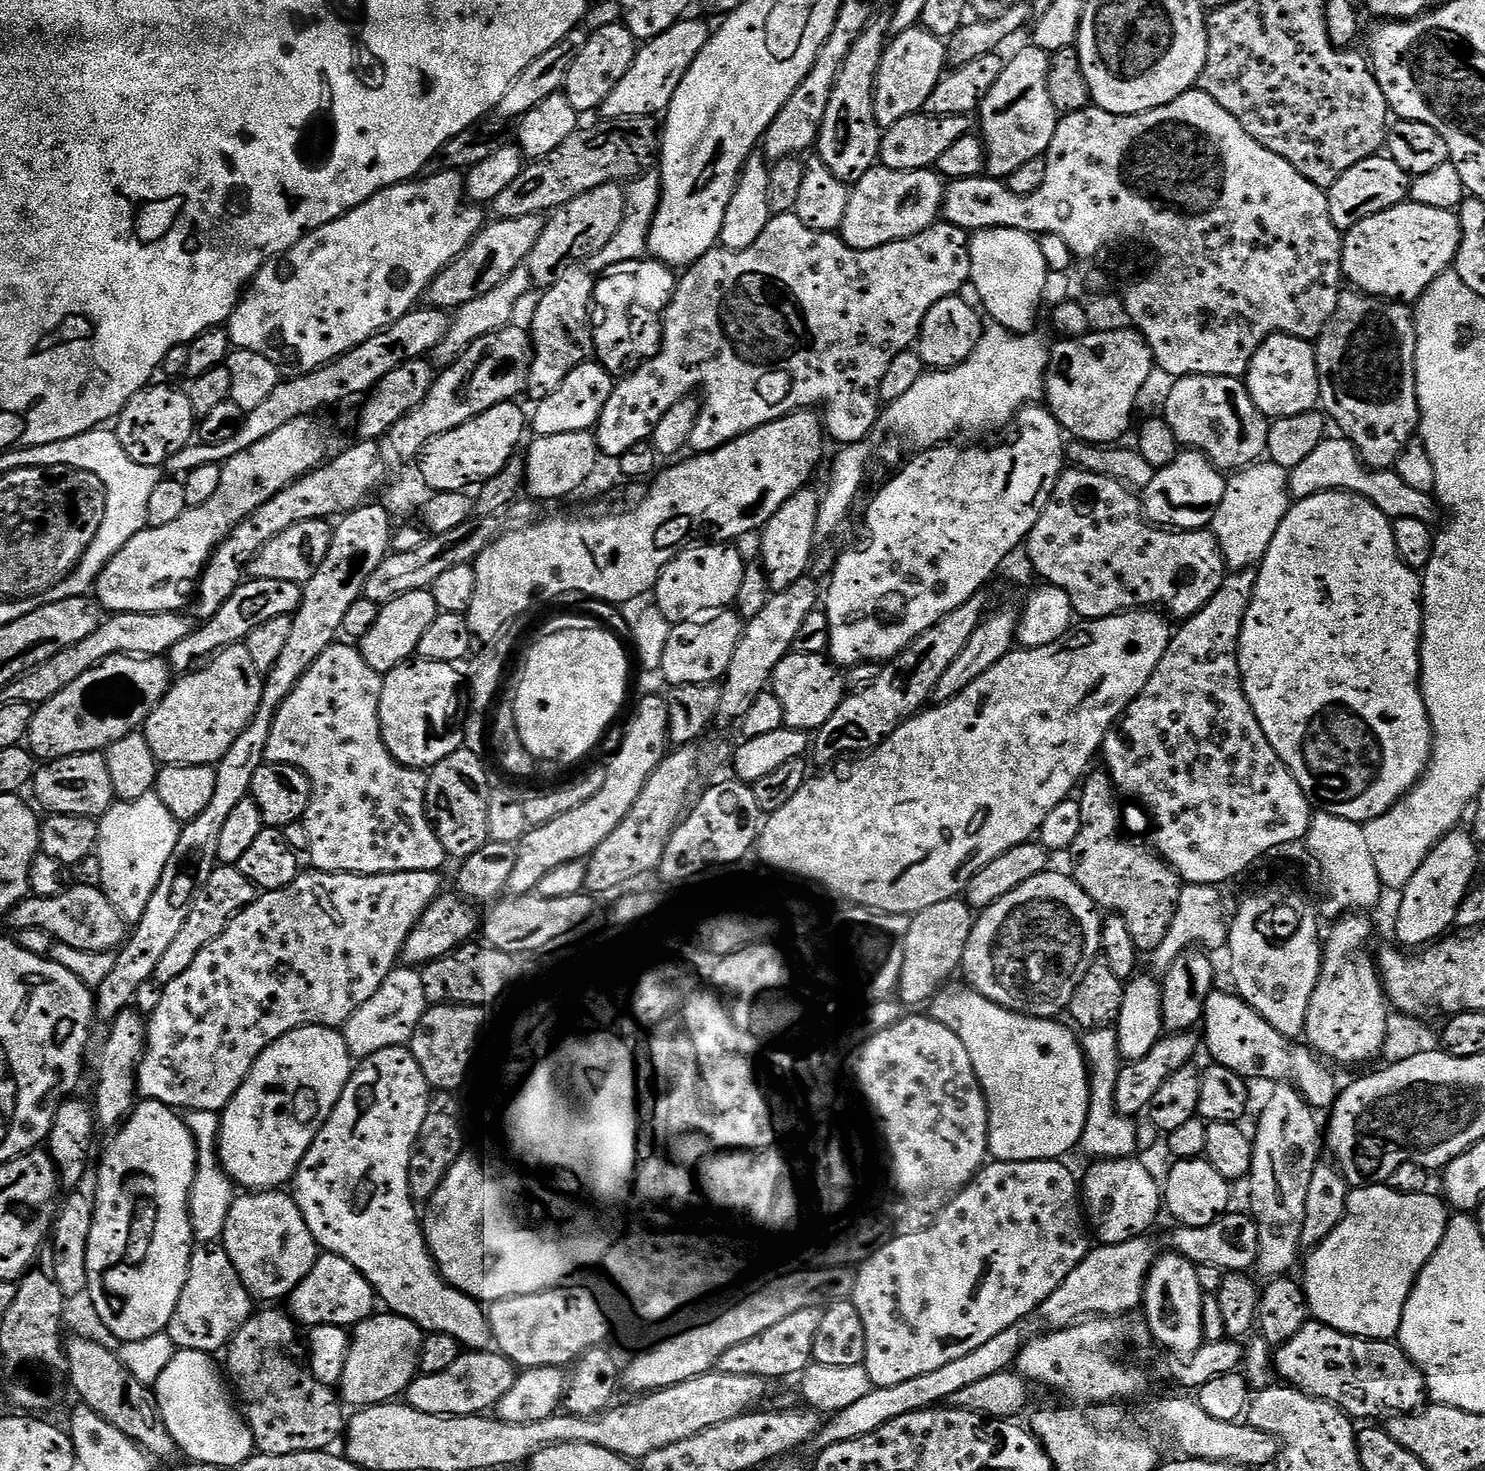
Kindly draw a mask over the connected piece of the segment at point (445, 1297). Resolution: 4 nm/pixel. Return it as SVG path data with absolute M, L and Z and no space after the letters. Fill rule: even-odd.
M411 1047L387 1048L363 1057L355 1065L330 1118L321 1126L320 1133L296 1167L290 1188L317 1245L325 1253L346 1258L346 1262L356 1267L368 1279L377 1297L388 1303L385 1304L387 1311L413 1320L425 1333L446 1334L465 1349L484 1350L493 1343L485 1309L481 1301L445 1283L423 1241L418 1216L416 1220L417 1205L408 1189L408 1163L428 1113L428 1092L430 1085Z

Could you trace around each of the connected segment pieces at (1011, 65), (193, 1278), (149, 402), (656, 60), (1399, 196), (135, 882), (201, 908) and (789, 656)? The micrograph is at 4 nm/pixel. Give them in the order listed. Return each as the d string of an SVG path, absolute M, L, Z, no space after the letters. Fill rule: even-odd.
M1035 46L1027 47L1005 63L998 82L994 82L994 90L986 94L978 109L978 128L981 128L989 176L1007 178L1014 174L1030 158L1044 156L1054 138L1058 113L1046 86L1050 56Z
M219 1243L197 1247L190 1258L186 1274L186 1286L182 1286L182 1298L174 1306L174 1314L166 1329L177 1349L198 1350L209 1354L227 1349L232 1335L252 1317L254 1301L246 1290L242 1278L230 1262L230 1254Z
M149 383L120 411L114 421L114 431L122 450L138 466L163 469L178 450L193 443L198 418L190 406L190 398L183 387L171 388L168 384Z
M685 18L679 20L670 30L658 34L653 40L639 45L630 70L626 70L626 78L610 90L606 102L598 109L599 115L606 120L626 118L627 116L656 116L670 106L670 98L674 98L674 90L678 90L678 82L690 70L694 58L706 46L710 28L700 20Z
M1377 154L1350 166L1350 170L1346 170L1346 174L1342 174L1342 178L1327 189L1330 218L1336 228L1347 230L1362 222L1362 218L1370 218L1382 210L1405 203L1411 191L1412 176L1402 170L1402 166L1398 166L1391 156Z
M155 791L142 794L142 798L133 800L122 800L113 803L112 807L99 817L100 839L97 843L95 855L101 860L101 884L106 898L117 910L125 922L135 922L142 918L142 910L146 910L146 902L150 902L150 894L158 886L158 878L162 878L162 870L166 870L166 861L170 858L170 853L174 851L174 842L178 842L178 834L181 825L162 806L162 798L156 796Z
M236 865L217 866L198 890L186 923L182 925L182 931L174 937L174 943L166 949L166 954L159 960L154 975L156 983L163 986L174 982L174 978L178 978L178 974L183 974L194 962L194 958L198 958L198 950L202 950L202 946L210 946L210 942L214 942L214 938L222 934L222 930L243 908L255 902L257 895L256 884L250 882L250 878L246 878L246 874L242 874L242 870L238 870Z
M793 650L784 655L782 662L778 662L778 666L774 666L770 690L778 698L778 702L782 702L782 714L787 727L800 728L803 726L808 730L818 730L827 722L830 714L834 714L834 710L838 710L838 706L844 701L846 676L841 665L833 662L827 655L818 652L797 652Z

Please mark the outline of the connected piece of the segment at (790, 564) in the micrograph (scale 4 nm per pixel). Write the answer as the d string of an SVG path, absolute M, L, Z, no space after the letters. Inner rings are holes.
M805 486L795 492L792 497L766 522L760 536L760 557L765 574L768 575L768 586L772 592L786 590L794 582L805 579L808 563L812 560L812 547L818 541L816 519L820 513L821 493L811 492L811 487Z

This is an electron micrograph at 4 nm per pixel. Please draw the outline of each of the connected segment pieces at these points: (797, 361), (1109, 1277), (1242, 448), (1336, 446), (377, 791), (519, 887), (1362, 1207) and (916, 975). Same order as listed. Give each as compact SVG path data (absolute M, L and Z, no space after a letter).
M795 211L783 212L773 216L769 220L766 230L750 246L735 252L723 246L711 248L706 255L698 258L694 264L687 265L686 271L676 281L676 289L673 291L672 300L664 309L662 321L664 321L664 337L660 340L660 352L656 352L641 368L636 368L625 380L615 381L610 402L606 402L606 410L602 410L600 421L596 423L594 435L596 447L612 458L618 458L630 450L630 446L643 444L651 437L652 431L658 426L662 414L670 410L679 400L689 395L699 384L704 384L704 392L708 395L702 404L703 423L712 424L712 432L720 436L723 432L731 433L735 424L740 432L749 432L763 424L774 422L783 416L789 416L797 410L808 410L812 404L825 404L828 412L836 416L836 424L828 424L827 435L837 440L837 445L858 444L867 441L872 427L877 427L882 411L880 391L882 390L882 377L886 369L898 354L909 351L917 343L920 327L934 302L938 302L947 296L955 296L961 291L963 284L967 285L971 278L971 258L969 248L969 233L963 228L947 222L937 222L931 228L927 228L922 234L914 238L906 238L898 242L890 242L886 246L878 246L874 250L856 250L851 248L835 232L815 232L810 226L805 226L802 218L798 218Z
M1142 1235L1130 1242L1093 1247L1088 1256L1082 1258L1076 1269L1061 1282L1058 1290L1054 1290L1054 1294L1050 1294L1050 1298L1046 1298L1046 1302L1042 1302L1025 1320L1019 1320L1014 1326L1002 1330L998 1338L992 1338L974 1354L942 1366L942 1370L934 1370L931 1374L924 1374L922 1378L912 1378L902 1386L873 1387L866 1398L833 1415L812 1439L811 1447L823 1450L838 1442L850 1442L886 1426L894 1418L943 1405L951 1401L958 1390L966 1390L966 1386L974 1386L974 1382L982 1382L982 1378L990 1378L990 1374L1011 1369L1025 1344L1043 1333L1059 1332L1061 1328L1070 1328L1089 1318L1120 1318L1128 1314L1124 1312L1132 1312L1135 1308L1137 1311L1144 1299L1148 1272L1158 1259L1156 1244L1148 1239L1147 1235Z
M1181 376L1168 392L1162 415L1185 449L1208 457L1221 470L1239 470L1267 453L1269 417L1254 406L1247 383L1235 376Z
M1336 434L1336 437L1325 438L1321 444L1314 446L1314 451L1309 454L1298 466L1291 468L1288 474L1288 491L1296 500L1310 498L1316 492L1355 492L1358 496L1364 496L1382 514L1386 514L1389 520L1398 518L1418 518L1430 526L1435 525L1436 512L1438 513L1438 501L1432 492L1414 490L1398 478L1398 474L1392 468L1369 468L1360 458L1360 451L1348 441L1343 435Z
M331 644L306 670L286 702L282 702L270 730L270 742L266 742L264 759L269 764L294 766L308 780L312 793L302 822L308 835L306 856L312 859L315 871L353 872L359 876L440 872L446 853L424 809L428 777L421 769L404 767L386 750L380 733L384 676L365 662L359 647L348 644Z
M641 695L640 701L636 704L636 713L632 716L632 721L628 724L628 729L624 732L624 741L620 744L620 749L612 756L612 761L608 764L608 773L604 776L604 781L600 784L600 789L593 791L582 803L558 814L556 818L550 818L545 824L537 824L529 827L529 830L518 845L518 855L516 857L516 869L508 879L507 891L512 894L528 894L536 889L542 874L550 874L554 866L560 866L562 862L571 860L584 860L598 842L612 832L614 826L620 824L622 818L628 812L630 806L642 792L642 786L650 778L652 771L662 763L666 753L670 748L668 738L668 702L663 695Z
M1370 1184L1367 1186L1356 1186L1348 1194L1348 1213L1342 1218L1342 1222L1333 1232L1322 1241L1317 1248L1311 1249L1307 1253L1304 1264L1304 1276L1302 1283L1304 1293L1308 1299L1308 1310L1313 1321L1330 1326L1342 1334L1351 1336L1361 1336L1363 1340L1392 1340L1399 1337L1400 1327L1402 1326L1402 1314L1406 1310L1406 1302L1410 1298L1412 1288L1416 1280L1420 1277L1420 1272L1426 1266L1428 1259L1438 1250L1442 1238L1446 1234L1446 1226L1450 1219L1450 1208L1439 1195L1429 1194L1427 1192L1395 1192L1391 1186L1384 1184Z
M963 899L947 900L938 902L938 906L930 906L926 910L915 913L911 917L912 925L906 938L906 954L904 955L904 966L901 972L898 996L905 1005L920 1004L931 1001L937 992L945 987L944 984L964 963L964 951L968 945L968 939L972 933L974 923L974 908L972 904Z

